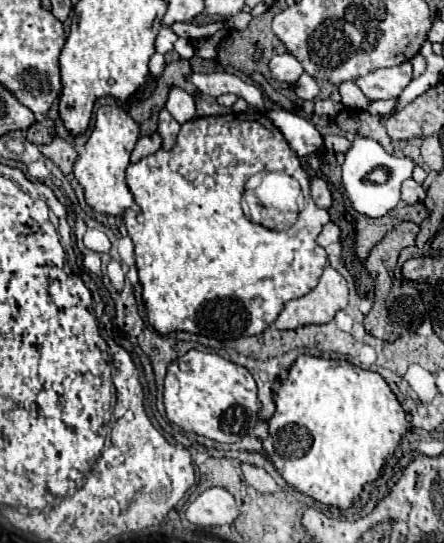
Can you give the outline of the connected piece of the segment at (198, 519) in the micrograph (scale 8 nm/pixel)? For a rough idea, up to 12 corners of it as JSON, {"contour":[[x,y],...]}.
{"contour":[[209,488],[187,506],[191,524],[223,526],[239,516],[229,490]]}

